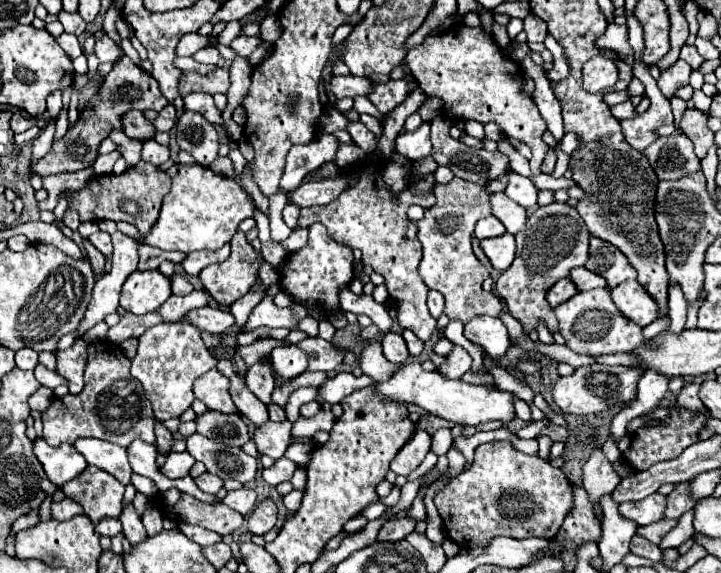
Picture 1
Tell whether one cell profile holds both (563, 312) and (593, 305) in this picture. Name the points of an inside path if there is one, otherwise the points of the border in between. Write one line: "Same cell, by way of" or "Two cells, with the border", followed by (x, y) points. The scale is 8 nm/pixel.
Same cell, by way of (572, 312)

